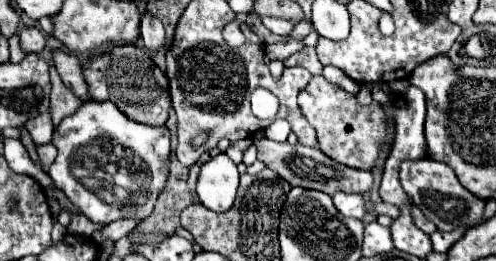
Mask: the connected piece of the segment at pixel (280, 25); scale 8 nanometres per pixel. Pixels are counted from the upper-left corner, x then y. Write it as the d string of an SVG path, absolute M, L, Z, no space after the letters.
M265 16L263 18L263 24L273 32L273 34L287 34L287 32L291 32L293 28L295 28L295 22L291 22L291 20L283 20L283 18L269 18L269 16Z

